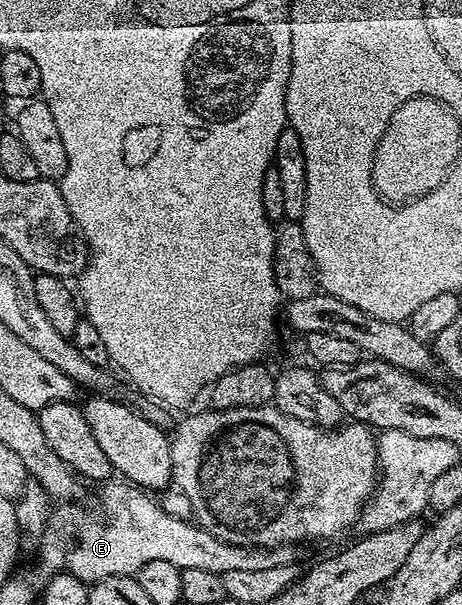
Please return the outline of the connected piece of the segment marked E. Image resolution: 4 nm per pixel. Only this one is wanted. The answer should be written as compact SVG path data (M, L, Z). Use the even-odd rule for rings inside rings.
M111 482L106 485L103 497L99 500L99 508L103 511L103 520L78 508L78 503L67 502L56 507L52 511L47 529L42 538L37 541L39 548L39 565L35 572L40 576L40 581L46 582L59 572L67 572L70 576L76 576L78 580L90 586L97 580L113 578L114 576L135 576L145 562L173 562L180 570L213 570L217 573L229 570L269 570L269 566L281 566L282 564L296 563L296 549L291 546L277 548L253 548L242 544L230 544L213 534L209 534L204 528L191 520L182 520L166 513L158 499L150 500L144 489L130 482Z

